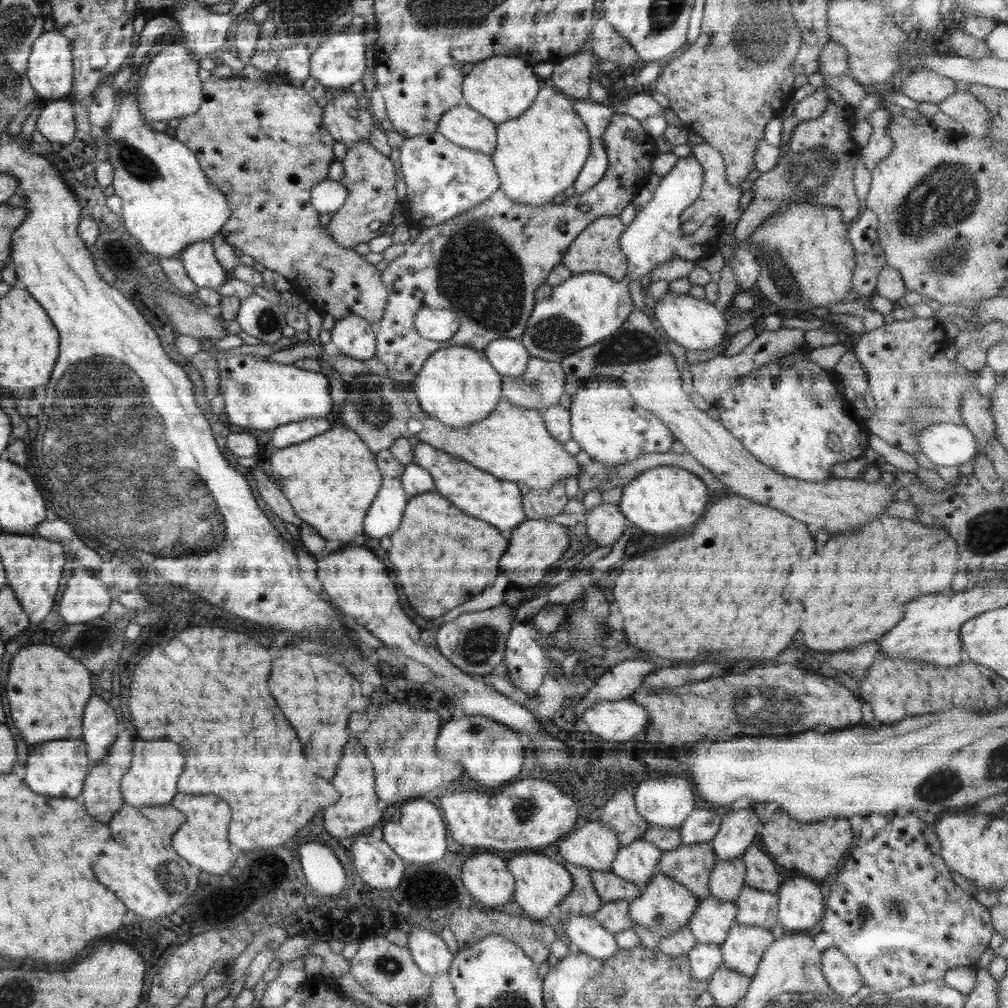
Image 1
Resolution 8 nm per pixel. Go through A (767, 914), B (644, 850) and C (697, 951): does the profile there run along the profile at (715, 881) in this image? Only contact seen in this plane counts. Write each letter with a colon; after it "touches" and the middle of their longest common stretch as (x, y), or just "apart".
A: touches (739, 893)
B: apart
C: apart

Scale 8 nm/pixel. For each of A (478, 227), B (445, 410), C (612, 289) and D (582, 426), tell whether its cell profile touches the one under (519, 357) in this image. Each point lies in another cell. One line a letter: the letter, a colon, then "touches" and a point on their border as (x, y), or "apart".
A: touches (499, 339)
B: touches (490, 364)
C: touches (524, 347)
D: apart

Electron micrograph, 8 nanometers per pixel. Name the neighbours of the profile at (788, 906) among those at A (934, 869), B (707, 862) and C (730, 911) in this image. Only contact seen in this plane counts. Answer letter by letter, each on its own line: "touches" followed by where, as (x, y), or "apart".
A: touches (821, 916)
B: apart
C: apart

